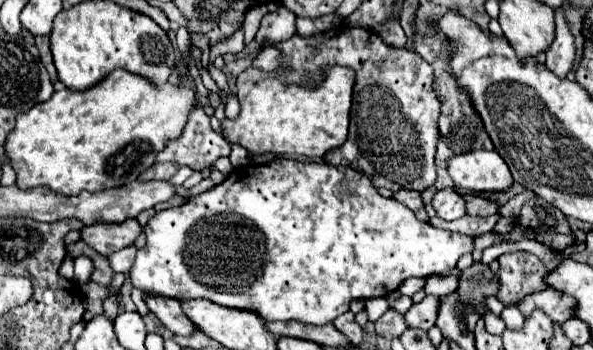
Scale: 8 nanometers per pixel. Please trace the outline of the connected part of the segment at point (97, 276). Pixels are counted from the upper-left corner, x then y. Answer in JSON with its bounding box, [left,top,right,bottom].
[85,253,113,285]

